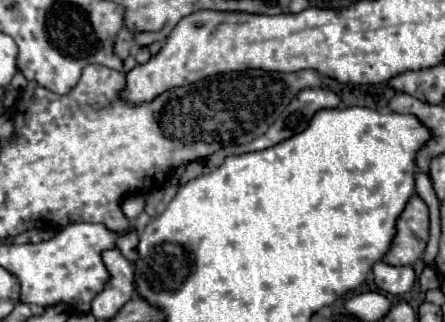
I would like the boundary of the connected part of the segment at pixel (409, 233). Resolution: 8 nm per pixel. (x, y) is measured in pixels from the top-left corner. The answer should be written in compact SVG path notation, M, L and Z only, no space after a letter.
M412 196L396 224L398 232L384 262L390 266L412 266L428 242L428 206L420 196Z

